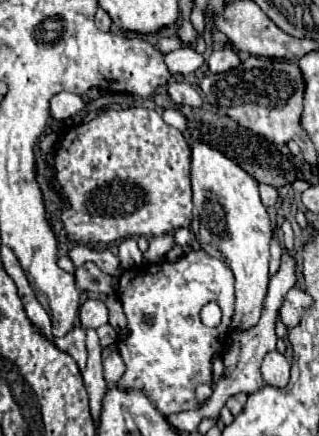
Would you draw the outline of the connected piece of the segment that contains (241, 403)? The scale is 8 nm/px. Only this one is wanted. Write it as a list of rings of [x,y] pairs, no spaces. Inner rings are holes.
[[[239,393],[239,395],[233,395],[229,401],[227,401],[227,409],[233,413],[233,415],[239,415],[243,411],[247,403],[247,395],[245,393]]]

